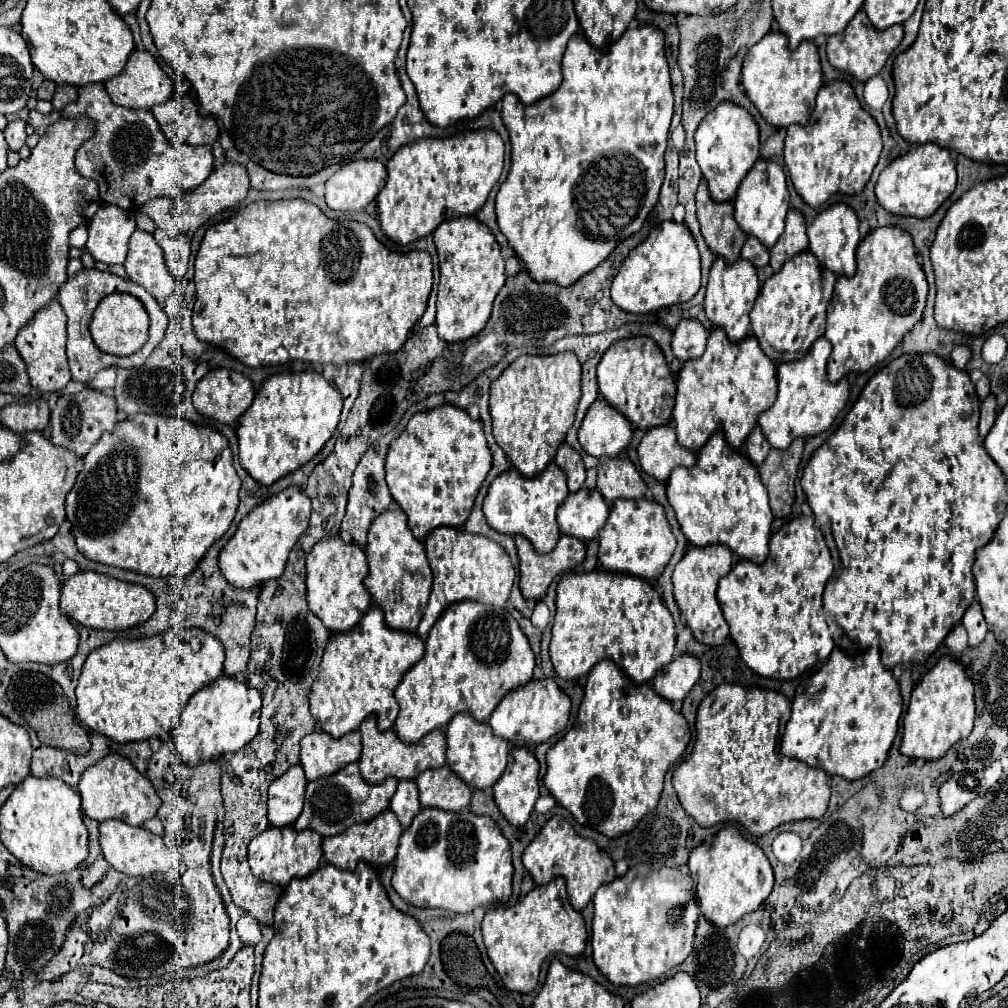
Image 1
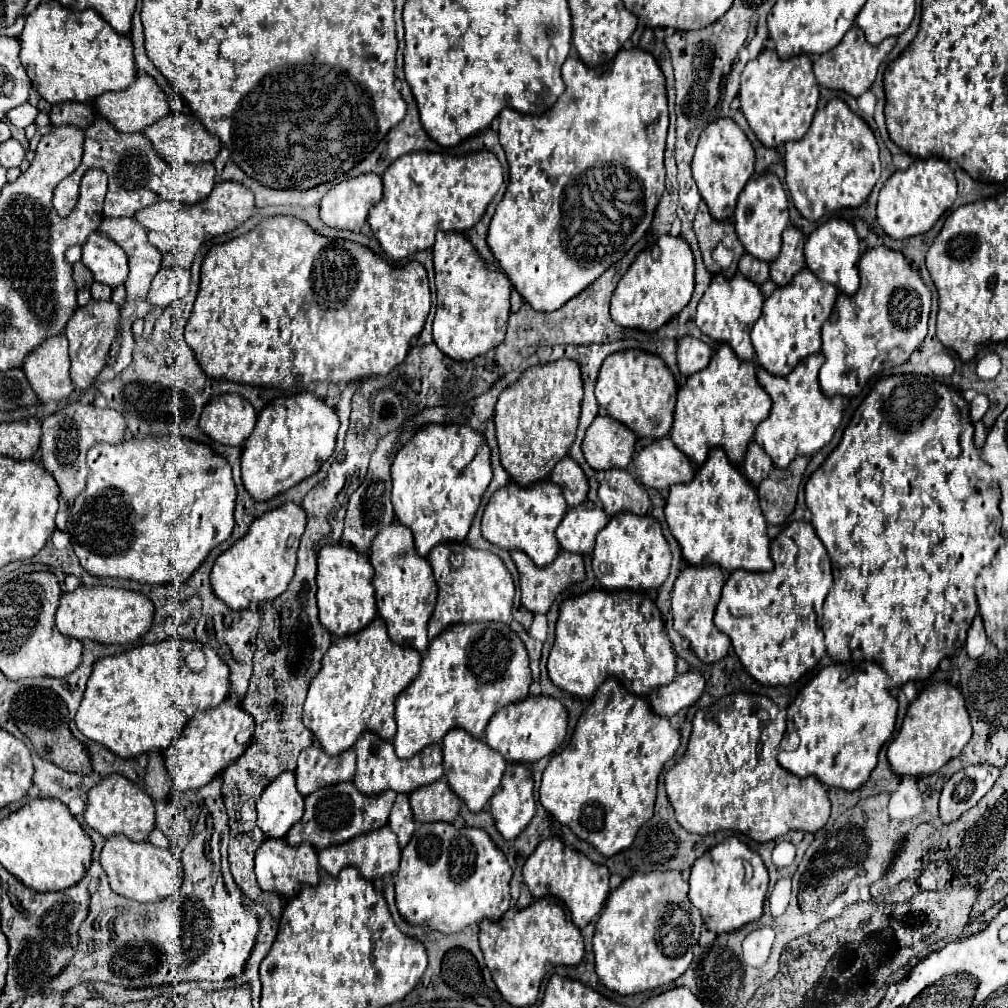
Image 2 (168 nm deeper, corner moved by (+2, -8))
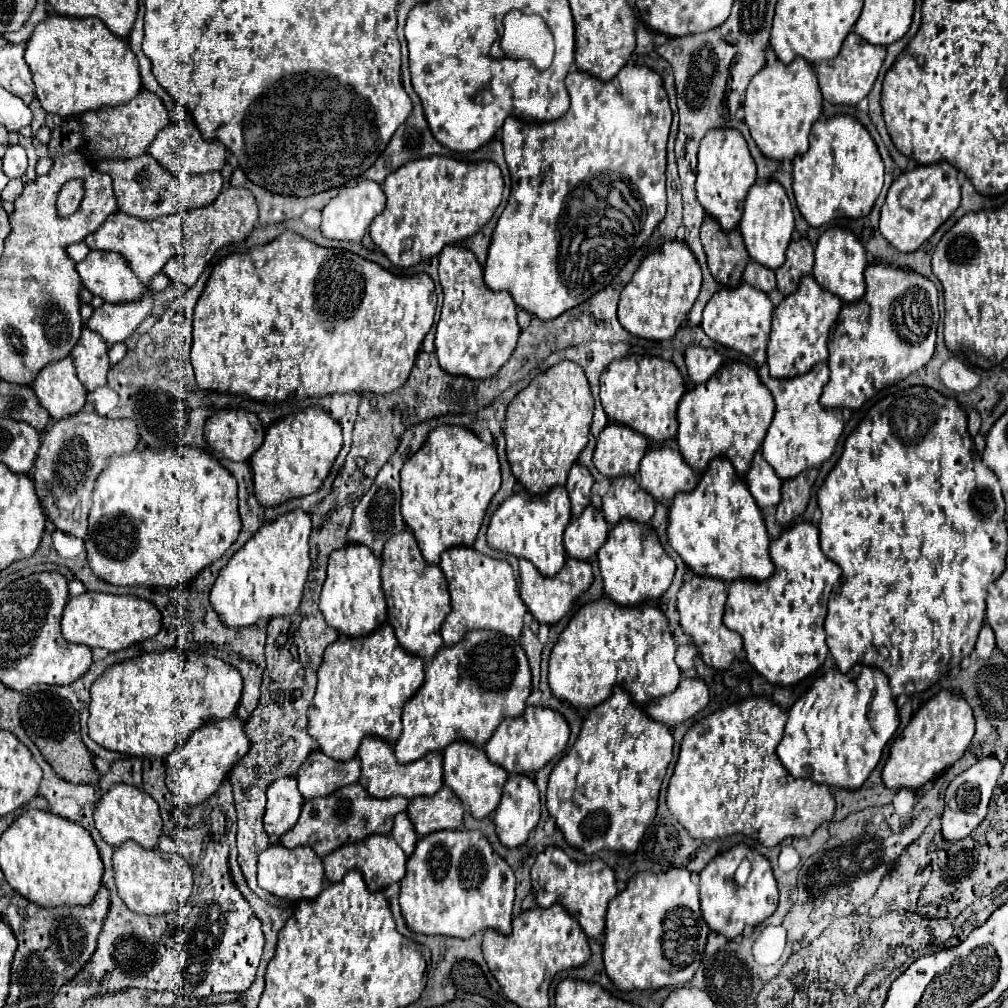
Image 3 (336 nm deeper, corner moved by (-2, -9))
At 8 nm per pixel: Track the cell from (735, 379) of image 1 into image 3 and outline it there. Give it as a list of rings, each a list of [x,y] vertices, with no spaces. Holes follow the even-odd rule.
[[[729,362],[713,374],[707,382],[689,390],[677,410],[679,432],[677,442],[679,450],[697,472],[705,472],[713,458],[729,458],[739,476],[749,472],[753,454],[761,448],[767,428],[773,420],[775,402],[767,386],[759,380],[759,374],[753,366],[743,362]]]

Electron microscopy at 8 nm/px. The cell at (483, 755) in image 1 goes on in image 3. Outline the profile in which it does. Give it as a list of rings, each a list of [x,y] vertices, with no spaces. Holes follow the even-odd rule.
[[[453,742],[443,752],[443,782],[449,784],[457,798],[469,808],[473,818],[485,818],[497,808],[505,780],[507,772],[489,762],[487,754],[469,742]]]

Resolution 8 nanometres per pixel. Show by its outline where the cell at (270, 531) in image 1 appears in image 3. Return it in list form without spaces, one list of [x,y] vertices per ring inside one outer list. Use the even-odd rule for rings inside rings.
[[[295,508],[277,520],[263,524],[245,546],[241,546],[211,588],[211,606],[227,628],[253,626],[259,618],[291,616],[301,606],[305,580],[309,574],[309,534],[311,520]]]

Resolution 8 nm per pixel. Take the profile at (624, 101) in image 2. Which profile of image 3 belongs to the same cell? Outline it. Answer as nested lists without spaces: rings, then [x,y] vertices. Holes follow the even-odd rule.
[[[623,66],[621,72],[611,82],[601,82],[593,78],[587,72],[575,70],[569,72],[565,78],[565,86],[571,98],[571,106],[559,120],[545,122],[545,124],[525,124],[517,118],[507,118],[503,124],[503,148],[505,148],[505,160],[511,172],[511,194],[507,200],[507,206],[493,230],[489,256],[485,264],[485,284],[489,290],[507,290],[515,304],[529,314],[541,318],[541,320],[553,320],[559,314],[587,302],[593,298],[599,290],[609,286],[617,272],[627,264],[627,260],[633,256],[637,248],[641,248],[651,232],[657,228],[657,224],[665,218],[667,200],[665,200],[665,146],[667,136],[671,128],[671,108],[669,100],[663,88],[663,80],[659,74],[645,66]]]

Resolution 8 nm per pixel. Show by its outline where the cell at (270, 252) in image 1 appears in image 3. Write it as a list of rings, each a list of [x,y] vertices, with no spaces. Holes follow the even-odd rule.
[[[283,232],[279,238],[275,238],[269,244],[255,246],[249,252],[243,254],[231,254],[225,256],[215,268],[211,278],[207,280],[207,286],[195,306],[193,314],[193,348],[191,348],[191,364],[195,370],[197,384],[203,390],[213,390],[221,394],[235,394],[235,396],[249,396],[255,402],[285,402],[285,400],[305,400],[305,398],[317,398],[317,396],[331,396],[331,394],[349,394],[349,392],[373,392],[373,394],[389,394],[397,390],[411,374],[411,368],[415,364],[419,346],[433,326],[435,316],[435,284],[425,274],[415,276],[395,276],[389,270],[363,260],[361,256],[337,248],[321,248],[305,238],[301,238],[295,232]]]

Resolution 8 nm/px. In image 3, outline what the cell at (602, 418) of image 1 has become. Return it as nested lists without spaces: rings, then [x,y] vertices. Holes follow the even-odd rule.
[[[609,424],[599,434],[593,464],[607,478],[637,474],[637,466],[647,452],[647,444],[649,442],[643,434],[621,424]]]

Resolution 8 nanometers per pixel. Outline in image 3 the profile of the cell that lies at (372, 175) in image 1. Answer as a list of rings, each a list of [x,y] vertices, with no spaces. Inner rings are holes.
[[[359,182],[351,188],[341,188],[339,194],[323,208],[323,222],[321,234],[331,240],[347,240],[347,242],[361,242],[363,234],[369,230],[371,220],[381,214],[385,208],[385,194],[377,182]]]

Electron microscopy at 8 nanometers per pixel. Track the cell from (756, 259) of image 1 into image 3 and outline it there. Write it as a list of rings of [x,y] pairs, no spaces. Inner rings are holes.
[[[749,262],[743,272],[743,282],[761,292],[771,292],[775,290],[775,272],[757,262]]]

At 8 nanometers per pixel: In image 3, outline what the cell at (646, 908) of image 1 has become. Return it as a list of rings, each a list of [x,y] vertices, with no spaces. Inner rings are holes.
[[[669,868],[665,872],[637,872],[627,888],[617,894],[609,906],[607,906],[607,926],[605,926],[605,942],[603,942],[603,960],[605,960],[605,970],[607,970],[607,976],[613,980],[613,984],[619,988],[619,990],[659,990],[659,988],[667,988],[667,986],[683,986],[685,982],[689,982],[695,974],[695,970],[701,966],[701,956],[703,956],[703,950],[705,950],[705,942],[707,942],[707,934],[709,934],[709,926],[703,922],[703,916],[701,916],[701,910],[699,910],[699,880],[697,880],[697,874],[693,878],[693,874],[685,868]]]

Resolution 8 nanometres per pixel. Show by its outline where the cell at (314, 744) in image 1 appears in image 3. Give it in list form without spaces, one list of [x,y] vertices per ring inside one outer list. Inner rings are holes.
[[[311,752],[309,758],[301,764],[297,772],[297,784],[299,792],[305,800],[329,796],[341,786],[353,784],[359,780],[359,758],[353,758],[349,762],[337,762],[323,752]]]

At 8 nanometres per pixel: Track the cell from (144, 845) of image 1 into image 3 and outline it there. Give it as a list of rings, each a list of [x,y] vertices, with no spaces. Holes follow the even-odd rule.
[[[123,842],[113,854],[115,884],[125,906],[137,914],[167,914],[187,904],[193,890],[193,870],[179,854],[145,850],[135,842]]]

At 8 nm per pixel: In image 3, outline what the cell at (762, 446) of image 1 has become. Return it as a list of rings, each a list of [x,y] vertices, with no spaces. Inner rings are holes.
[[[761,452],[753,458],[753,466],[747,474],[747,486],[761,510],[775,508],[777,502],[781,502],[781,480],[777,478],[773,466],[765,462]]]

